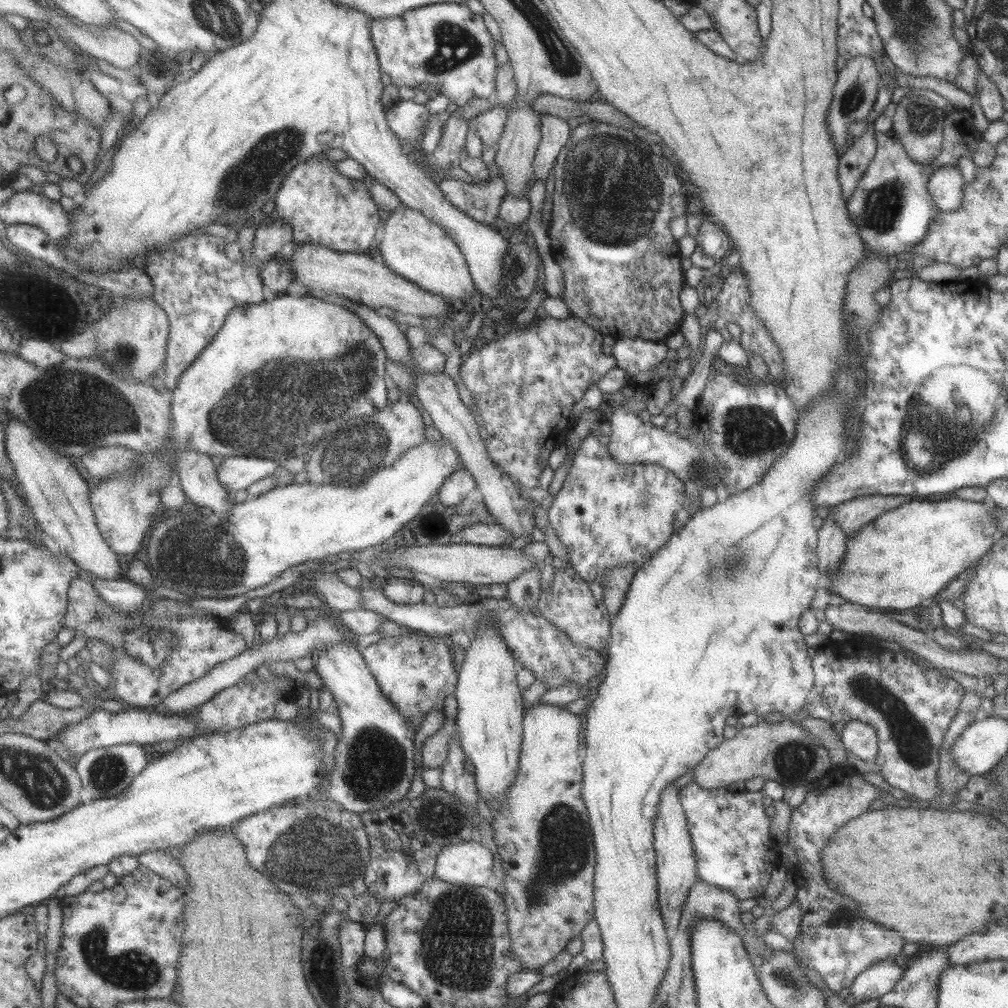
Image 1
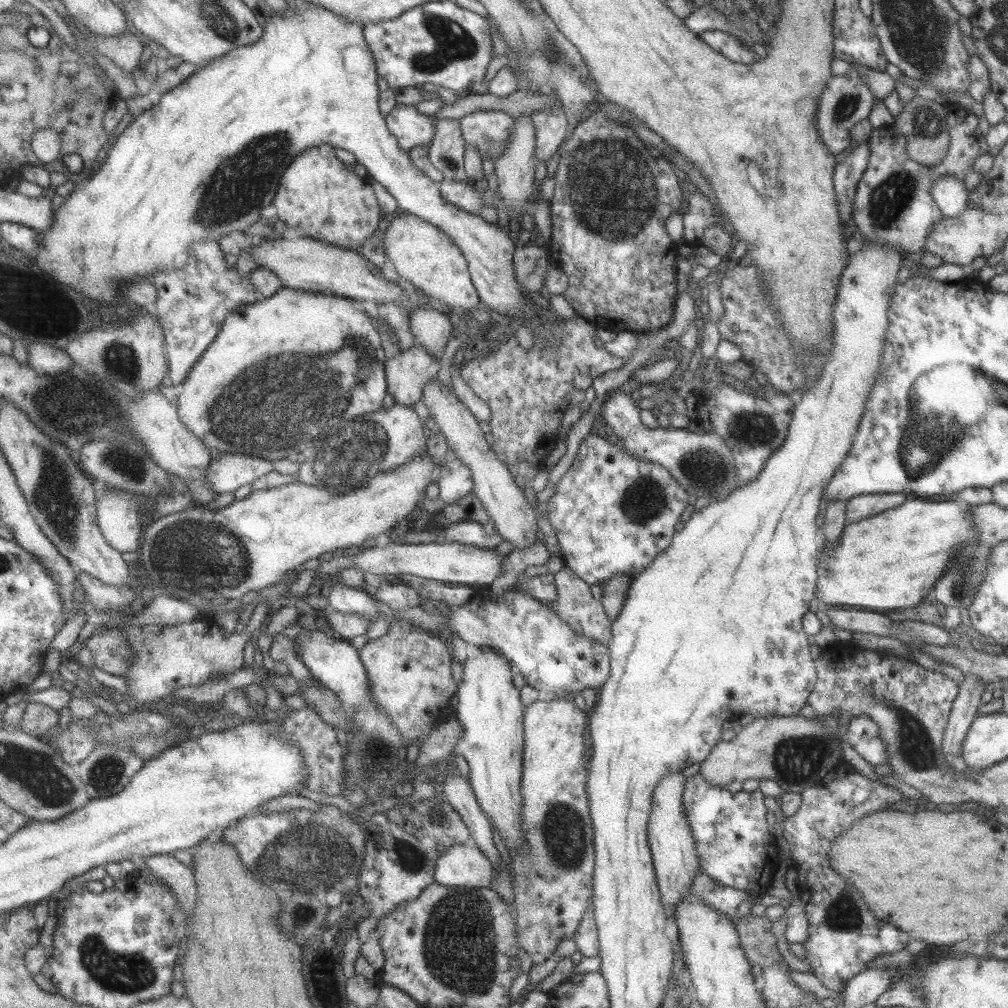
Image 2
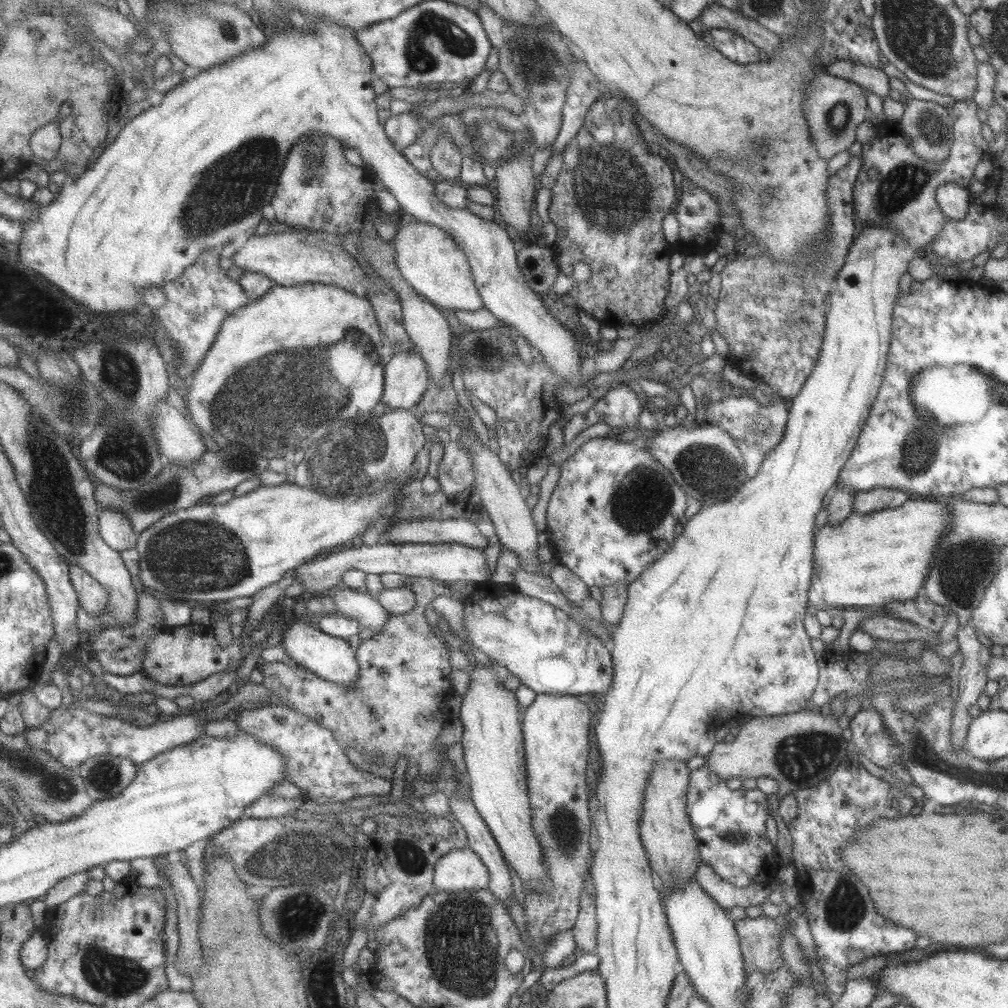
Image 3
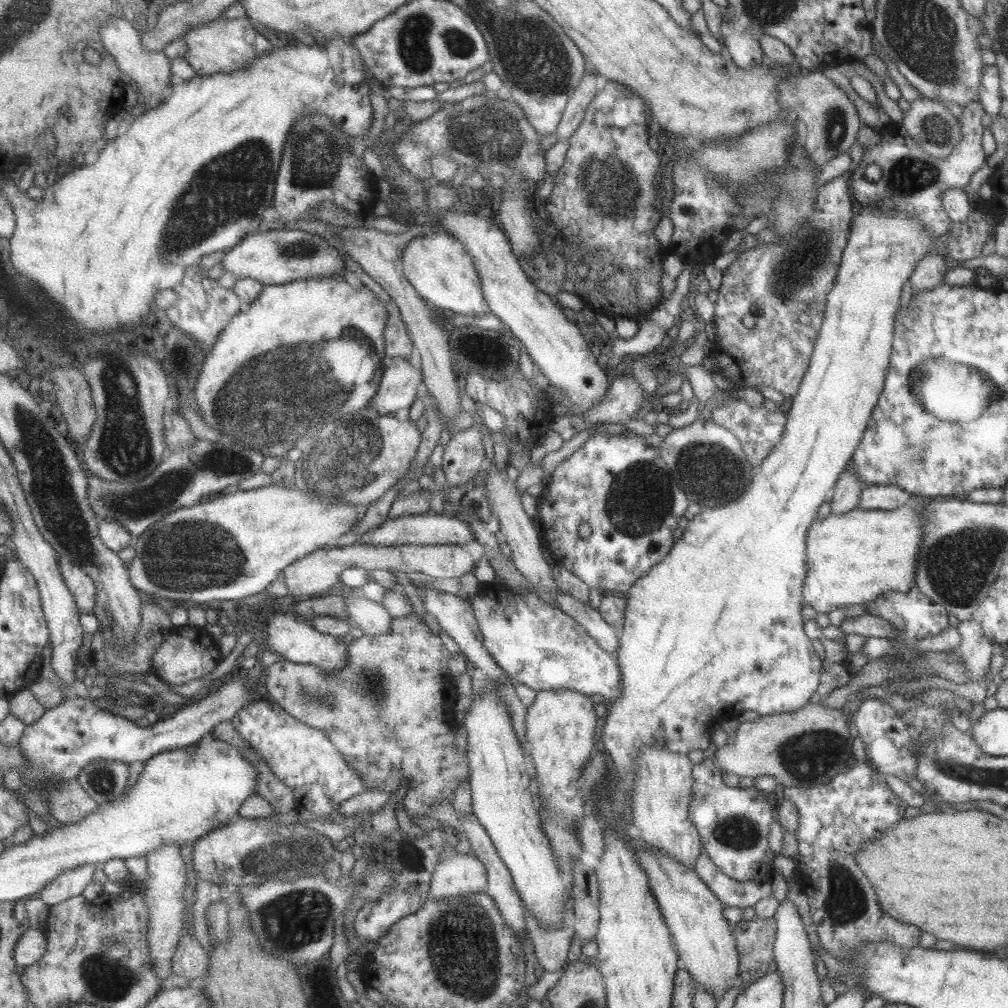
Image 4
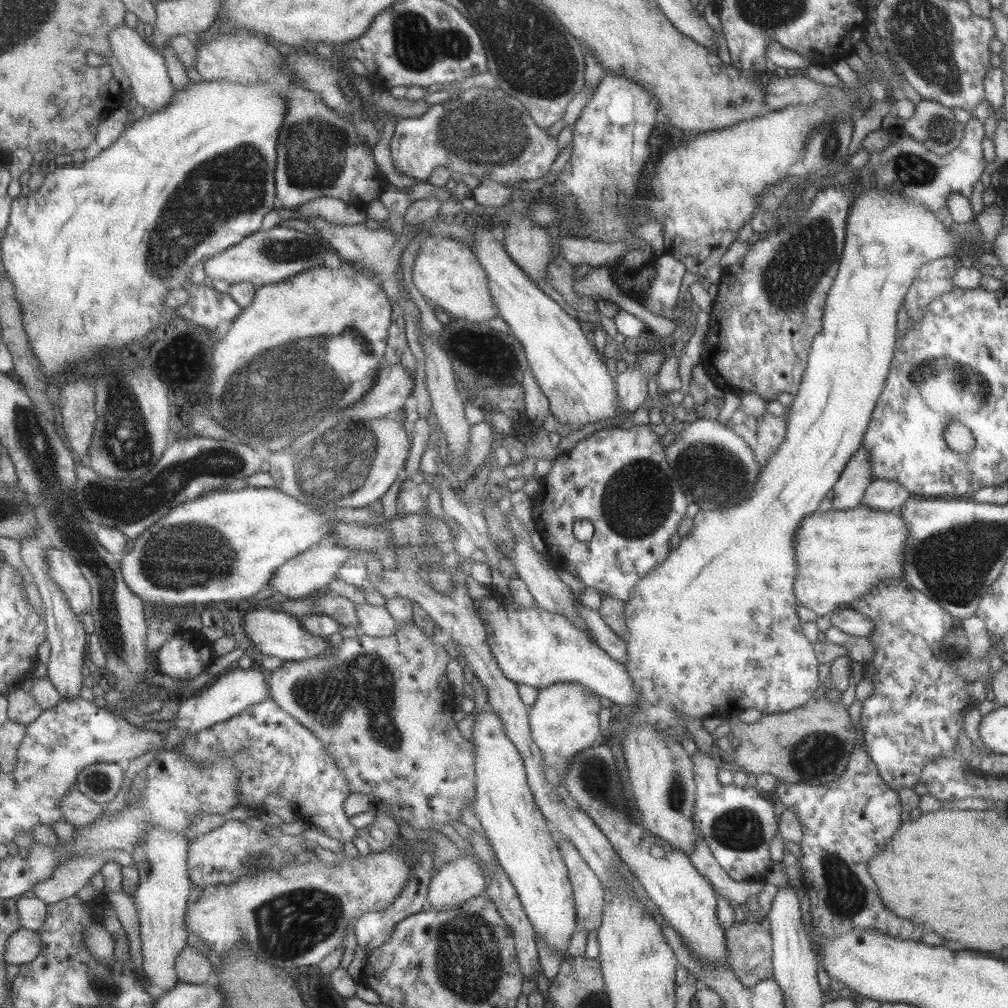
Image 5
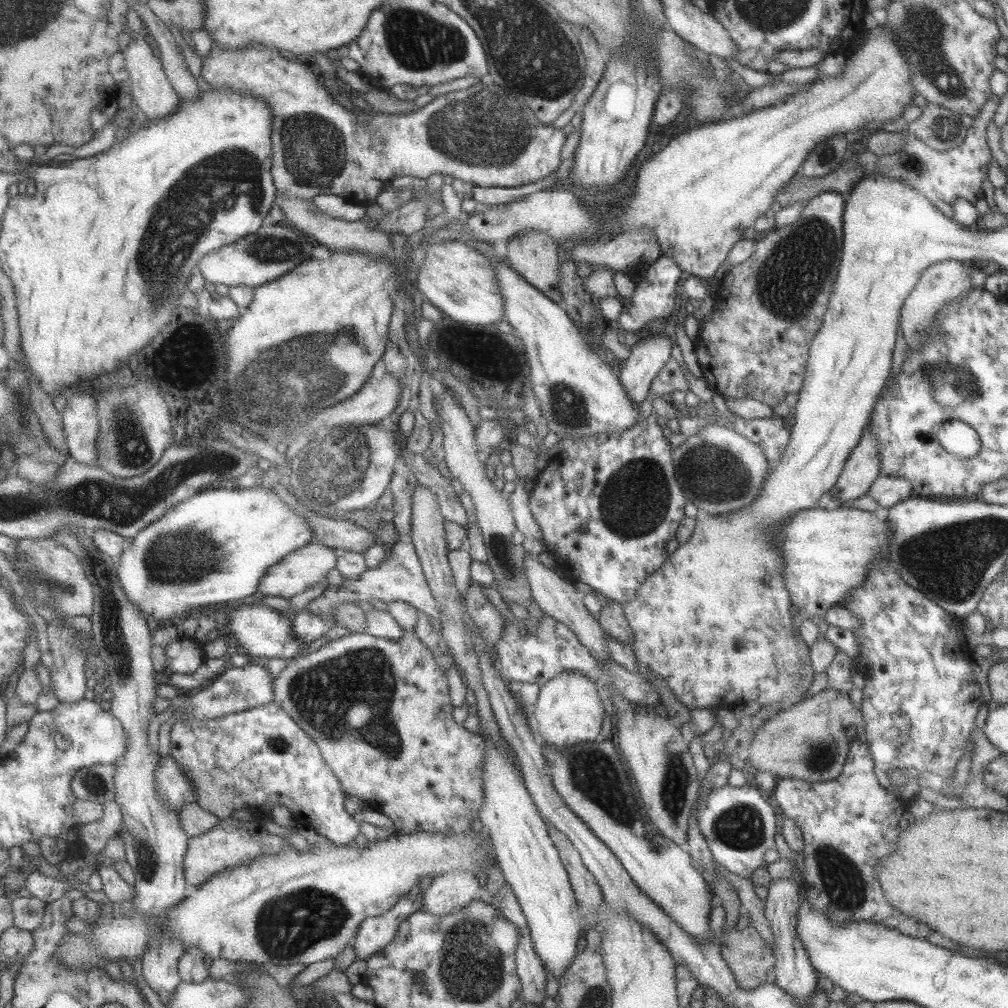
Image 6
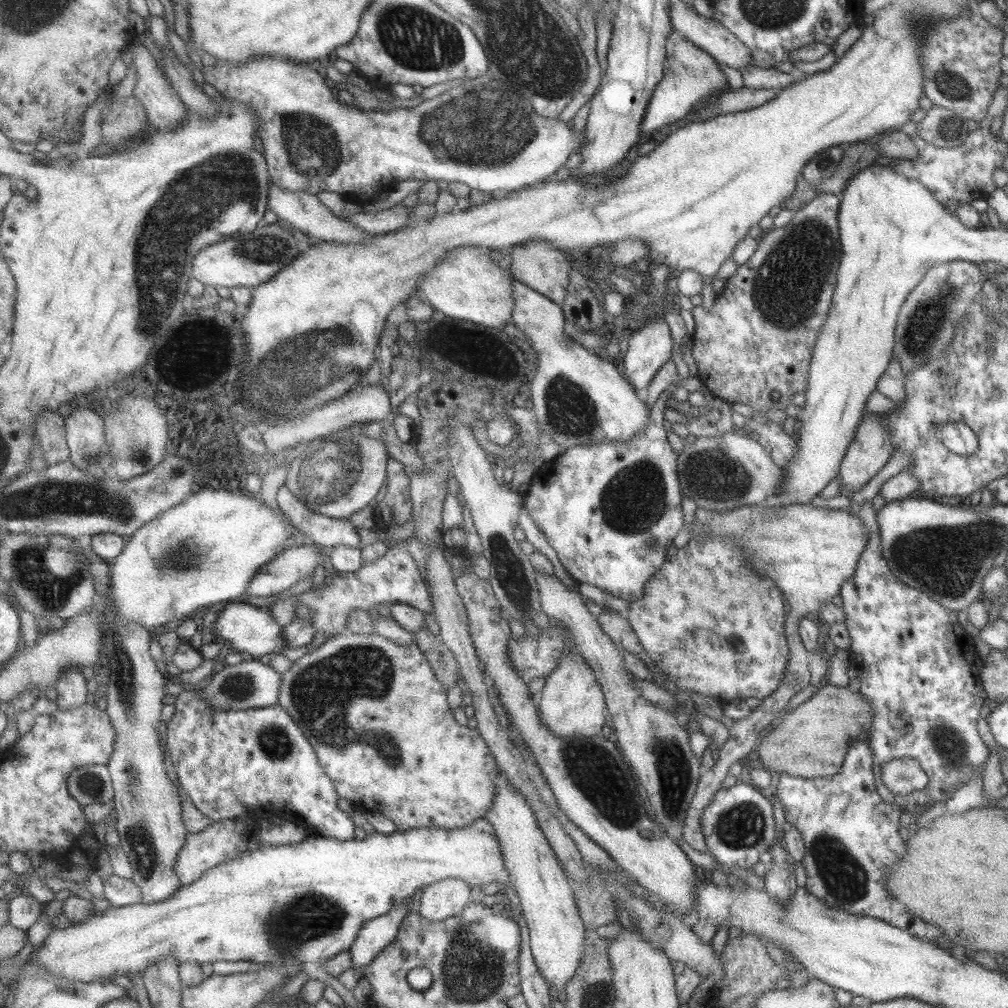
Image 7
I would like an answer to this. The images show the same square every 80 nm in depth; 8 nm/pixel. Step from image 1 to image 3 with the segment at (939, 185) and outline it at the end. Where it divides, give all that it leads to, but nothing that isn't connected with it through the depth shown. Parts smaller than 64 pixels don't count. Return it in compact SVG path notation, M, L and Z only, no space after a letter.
M948 182L935 191L940 211L950 220L961 220L970 206L971 193L966 186Z

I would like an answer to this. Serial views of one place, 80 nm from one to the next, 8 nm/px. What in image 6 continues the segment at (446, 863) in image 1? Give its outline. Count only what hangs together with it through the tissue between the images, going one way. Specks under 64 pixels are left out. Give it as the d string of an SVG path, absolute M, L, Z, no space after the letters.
M453 872L433 877L429 888L423 892L422 909L435 916L451 914L471 903L478 891L478 878L469 873Z

